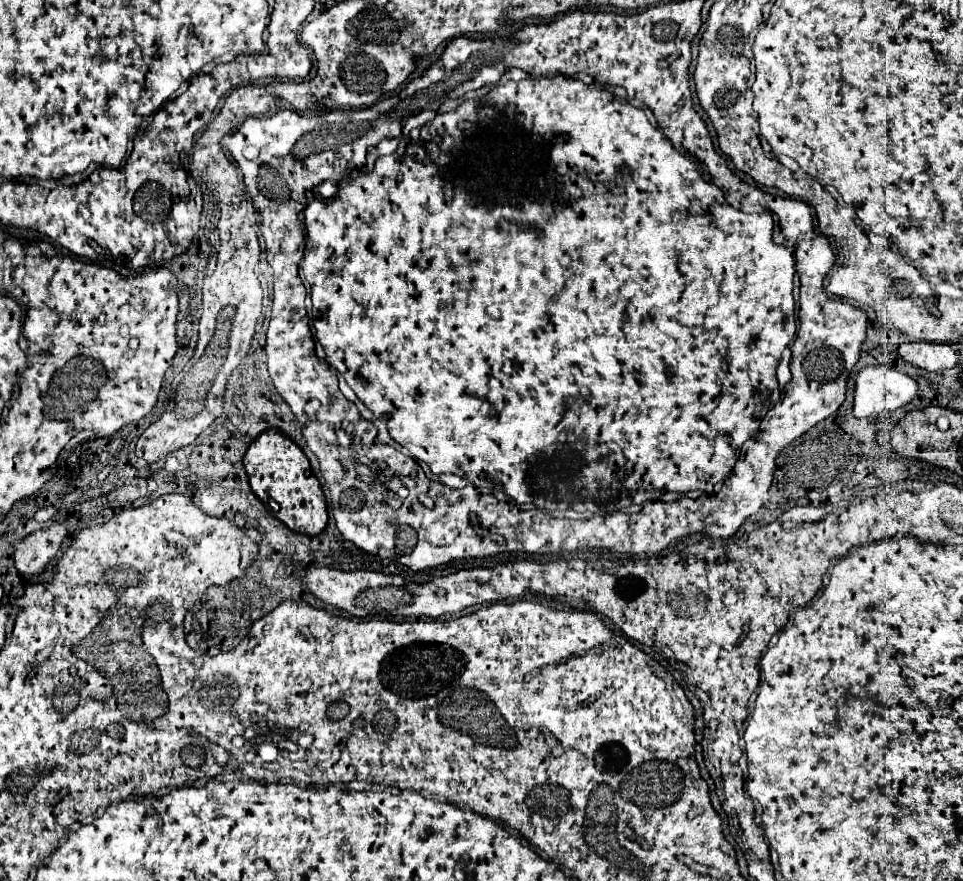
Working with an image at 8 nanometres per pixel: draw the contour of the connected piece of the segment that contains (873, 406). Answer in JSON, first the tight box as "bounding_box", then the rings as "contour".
{"bounding_box":[855,365,917,417],"contour":[[[887,365],[865,367],[855,383],[855,417],[889,413],[909,405],[917,395],[917,381]]]}

